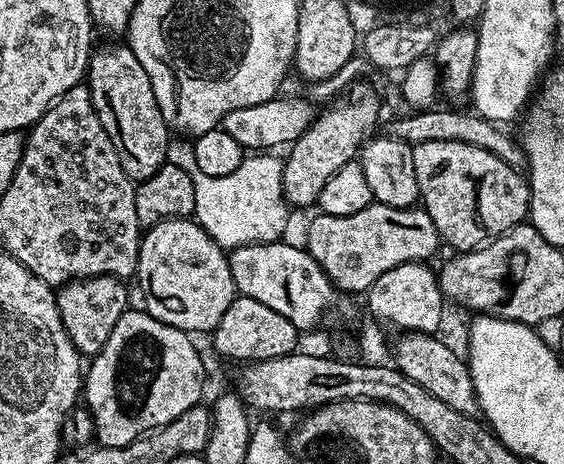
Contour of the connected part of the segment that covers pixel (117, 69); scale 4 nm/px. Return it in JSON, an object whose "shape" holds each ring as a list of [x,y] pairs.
{"shape":[[[126,43],[96,47],[87,66],[85,84],[91,90],[93,108],[112,139],[121,167],[128,178],[138,182],[157,174],[157,170],[169,160],[169,129],[161,118],[161,110],[153,94],[153,82],[149,82],[145,66],[137,62],[137,54],[133,54]]]}

